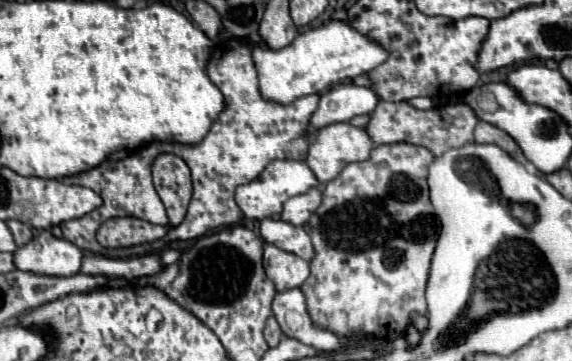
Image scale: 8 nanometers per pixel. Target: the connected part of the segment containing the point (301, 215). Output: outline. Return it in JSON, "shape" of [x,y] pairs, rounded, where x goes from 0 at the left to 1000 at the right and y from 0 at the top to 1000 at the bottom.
{"shape":[[[544,521],[540,532],[505,548],[498,560],[495,587],[491,587],[491,609],[505,615],[512,626],[530,626],[540,609],[540,598],[554,582],[558,565],[561,565],[561,526]]]}

